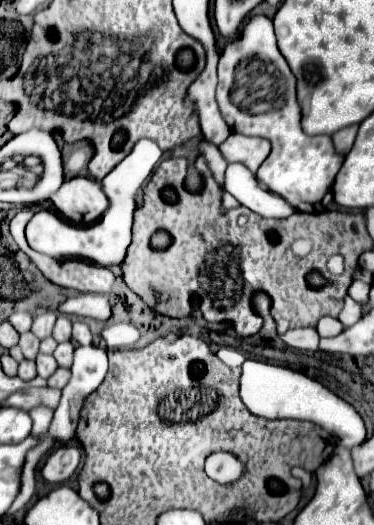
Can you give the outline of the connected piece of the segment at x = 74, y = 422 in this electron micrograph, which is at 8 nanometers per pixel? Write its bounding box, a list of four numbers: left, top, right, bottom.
[50,346,108,444]

